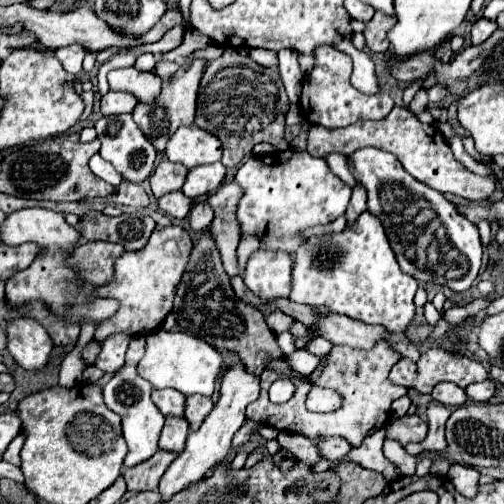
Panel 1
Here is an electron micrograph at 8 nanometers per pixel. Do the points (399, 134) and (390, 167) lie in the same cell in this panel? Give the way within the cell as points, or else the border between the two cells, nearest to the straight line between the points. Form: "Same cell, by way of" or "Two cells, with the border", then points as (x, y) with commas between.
Two cells, with the border (347, 156), (366, 147), (374, 147), (392, 153), (396, 155), (409, 175), (443, 194)

